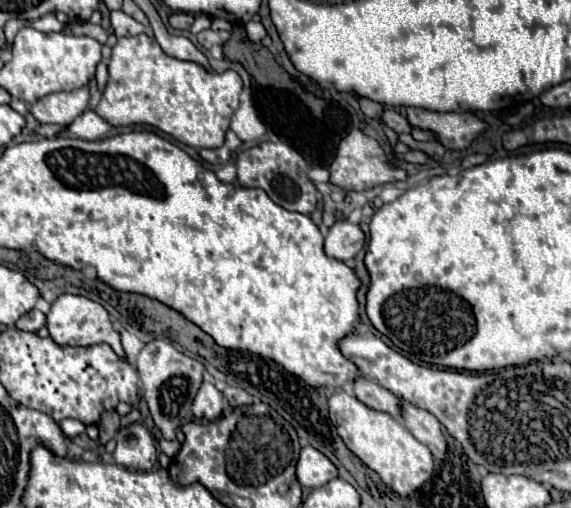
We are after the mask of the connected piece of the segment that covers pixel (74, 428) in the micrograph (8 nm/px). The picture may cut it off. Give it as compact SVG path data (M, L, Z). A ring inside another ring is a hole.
M64 419L64 421L60 423L60 427L62 427L62 431L64 431L68 437L78 437L80 433L86 431L86 427L84 427L80 421L76 421L76 419Z

